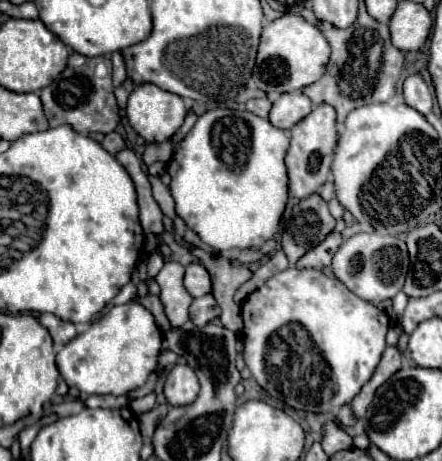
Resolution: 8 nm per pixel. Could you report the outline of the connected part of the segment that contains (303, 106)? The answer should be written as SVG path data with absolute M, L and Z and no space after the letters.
M290 92L288 96L280 96L272 110L270 110L270 122L276 128L290 130L294 124L298 124L308 112L312 112L312 100L304 96L304 92Z

